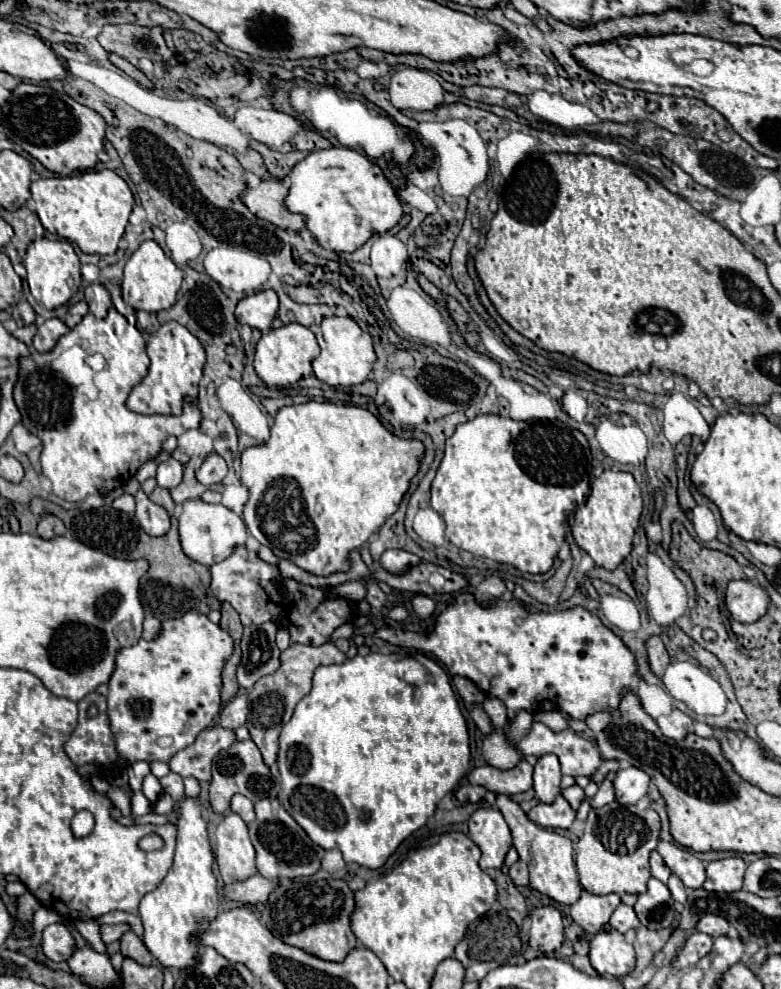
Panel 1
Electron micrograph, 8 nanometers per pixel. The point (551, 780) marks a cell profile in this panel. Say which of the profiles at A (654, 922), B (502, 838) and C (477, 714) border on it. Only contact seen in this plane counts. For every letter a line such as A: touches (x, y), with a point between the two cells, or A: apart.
A: apart
B: apart
C: apart

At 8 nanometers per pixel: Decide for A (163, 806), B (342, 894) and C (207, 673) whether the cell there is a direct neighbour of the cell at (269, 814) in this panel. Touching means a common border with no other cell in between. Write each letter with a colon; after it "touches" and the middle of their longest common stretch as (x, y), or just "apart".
A: apart
B: touches (292, 878)
C: apart

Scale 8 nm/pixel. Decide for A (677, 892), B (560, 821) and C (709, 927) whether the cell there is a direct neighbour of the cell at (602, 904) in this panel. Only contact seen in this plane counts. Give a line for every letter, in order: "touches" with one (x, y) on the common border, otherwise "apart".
A: apart
B: apart
C: apart

